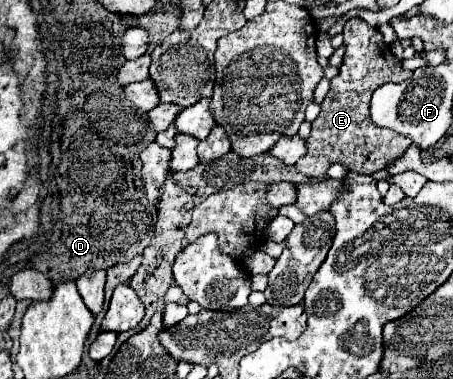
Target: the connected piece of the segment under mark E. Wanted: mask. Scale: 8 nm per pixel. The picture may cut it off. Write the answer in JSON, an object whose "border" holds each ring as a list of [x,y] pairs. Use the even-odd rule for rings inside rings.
{"border":[[[352,17],[344,25],[344,61],[338,75],[330,81],[330,91],[322,101],[320,115],[312,123],[312,135],[306,139],[306,155],[298,159],[296,169],[312,179],[324,179],[326,171],[332,163],[340,163],[350,171],[358,173],[374,173],[384,169],[396,157],[400,157],[412,143],[410,139],[386,131],[382,127],[374,127],[370,119],[370,95],[382,83],[388,81],[404,81],[410,77],[410,71],[404,71],[400,59],[392,55],[388,45],[382,39],[382,33],[370,27],[360,17]]]}

